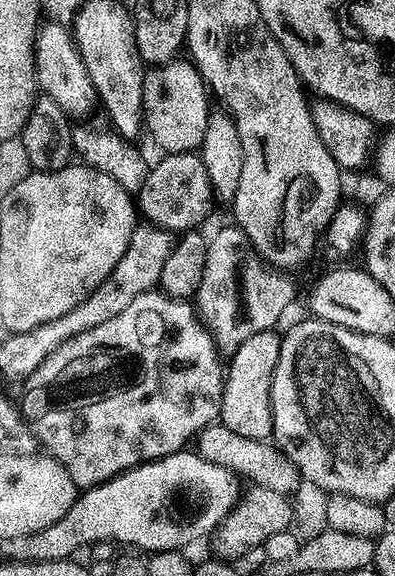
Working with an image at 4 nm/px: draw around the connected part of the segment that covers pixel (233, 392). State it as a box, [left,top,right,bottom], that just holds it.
[217,329,281,440]

